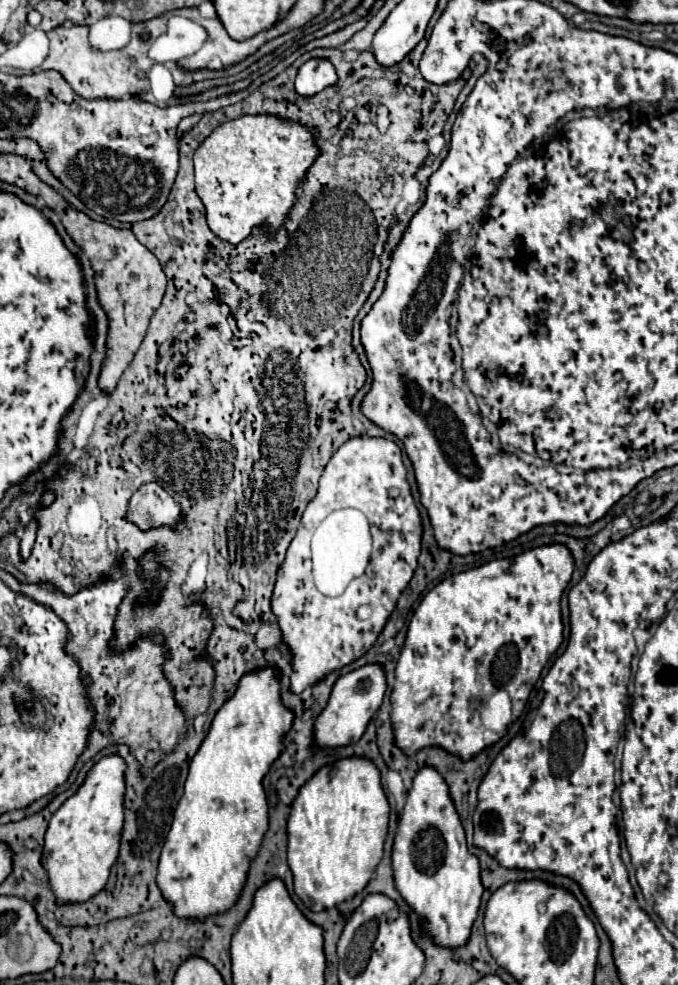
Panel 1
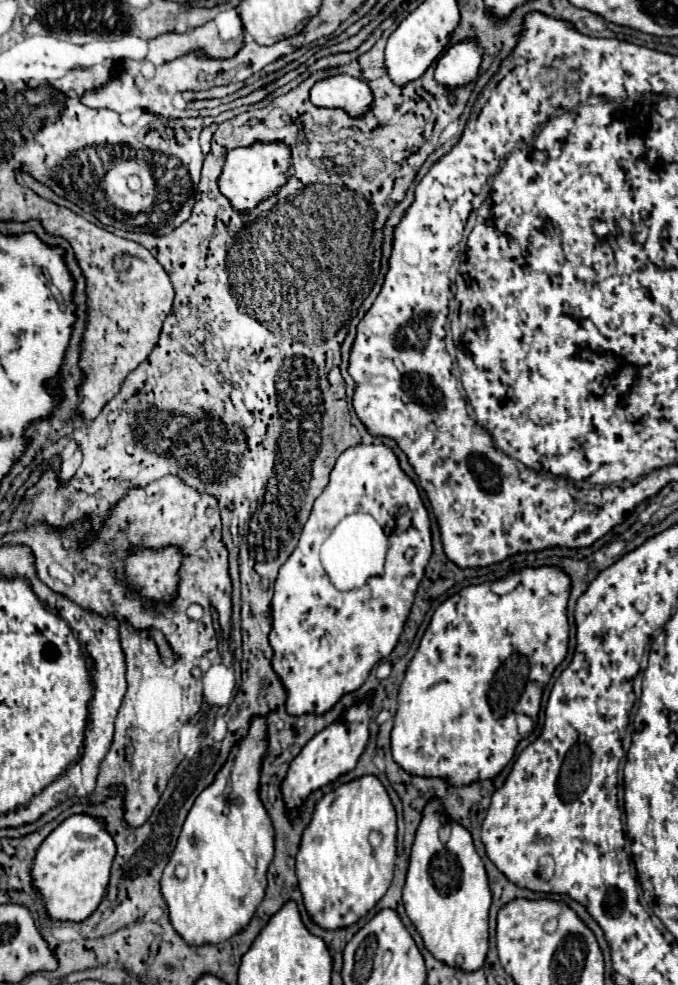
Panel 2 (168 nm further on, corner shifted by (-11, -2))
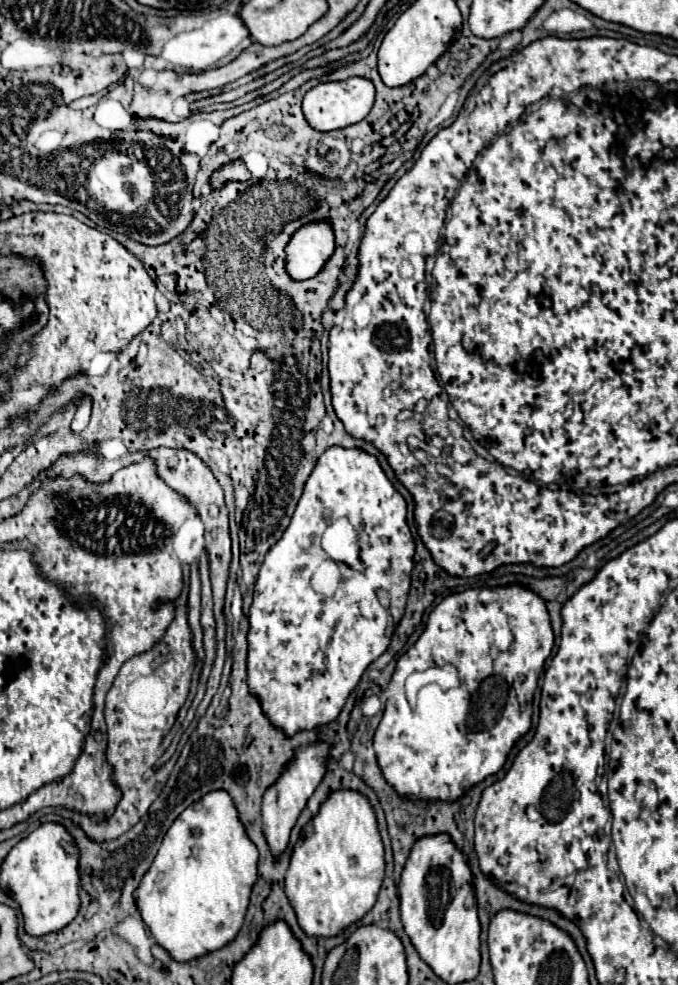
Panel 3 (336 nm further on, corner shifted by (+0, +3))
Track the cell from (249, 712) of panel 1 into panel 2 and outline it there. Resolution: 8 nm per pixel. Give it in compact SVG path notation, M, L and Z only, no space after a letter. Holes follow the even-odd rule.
M262 717L252 719L248 735L234 749L228 763L216 775L214 783L206 787L200 797L194 801L190 809L182 833L178 837L176 849L164 869L160 889L164 889L162 897L168 905L168 917L176 933L186 943L222 943L236 935L236 931L244 931L250 923L256 907L260 905L266 889L266 871L274 855L274 831L268 819L268 813L258 797L258 779L260 765L266 753L266 721ZM178 863L188 865L188 877L184 881L174 877L174 869Z

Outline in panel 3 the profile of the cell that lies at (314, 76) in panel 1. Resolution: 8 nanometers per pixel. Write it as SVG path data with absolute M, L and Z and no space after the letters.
M347 78L341 82L321 82L305 94L303 114L313 128L317 128L321 132L329 132L329 130L337 130L337 128L345 128L345 126L361 122L369 114L373 102L375 102L375 88L373 88L373 82L367 78Z

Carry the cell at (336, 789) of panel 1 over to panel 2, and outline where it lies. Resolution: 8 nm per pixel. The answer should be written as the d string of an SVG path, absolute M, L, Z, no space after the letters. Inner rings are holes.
M364 775L324 795L314 809L312 821L302 835L300 851L296 855L296 877L304 897L304 907L312 917L312 921L322 929L332 931L354 925L388 891L394 877L394 861L396 861L396 811L378 777ZM372 833L380 835L380 841L376 845L370 841Z

